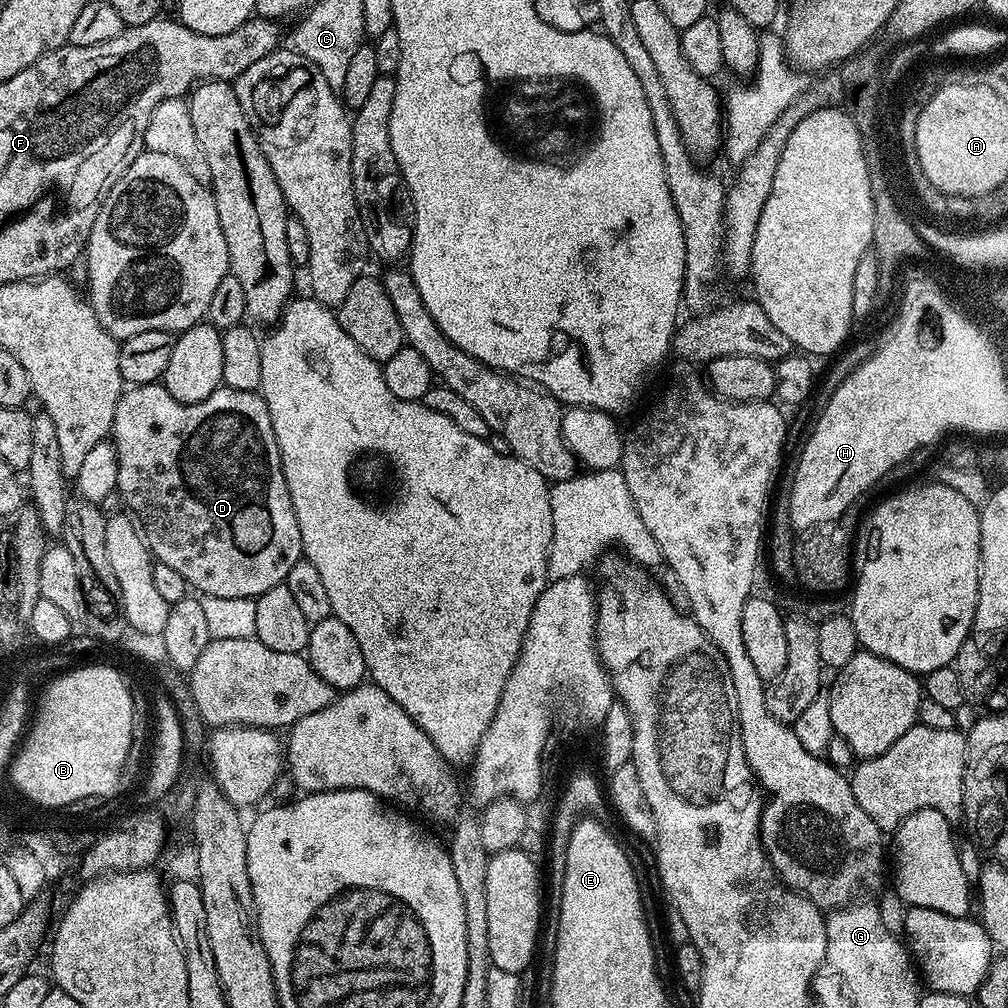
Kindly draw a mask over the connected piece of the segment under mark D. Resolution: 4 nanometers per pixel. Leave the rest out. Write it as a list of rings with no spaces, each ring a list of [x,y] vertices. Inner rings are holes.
[[[163,383],[138,384],[121,391],[116,409],[112,411],[110,436],[111,440],[113,439],[111,447],[116,453],[118,462],[118,482],[116,483],[118,496],[124,499],[125,506],[129,508],[125,509],[138,517],[153,557],[159,563],[170,566],[170,570],[178,570],[178,574],[182,574],[187,581],[189,589],[196,591],[197,588],[197,593],[214,598],[250,599],[261,596],[266,590],[287,581],[290,570],[302,558],[300,531],[290,498],[290,490],[286,486],[286,478],[282,470],[282,458],[278,450],[270,410],[259,391],[221,386],[214,394],[210,394],[210,398],[202,402],[183,404],[178,402],[178,398],[174,398],[174,394],[170,394],[170,390],[164,388]]]

